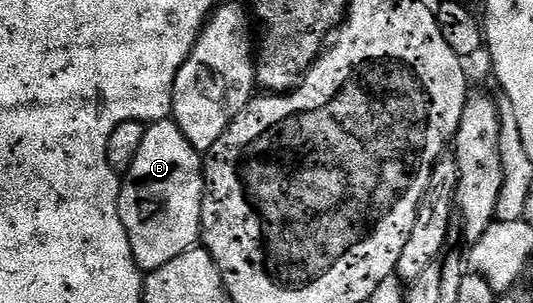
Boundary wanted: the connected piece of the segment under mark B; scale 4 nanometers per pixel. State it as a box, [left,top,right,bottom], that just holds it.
[118,120,203,272]

